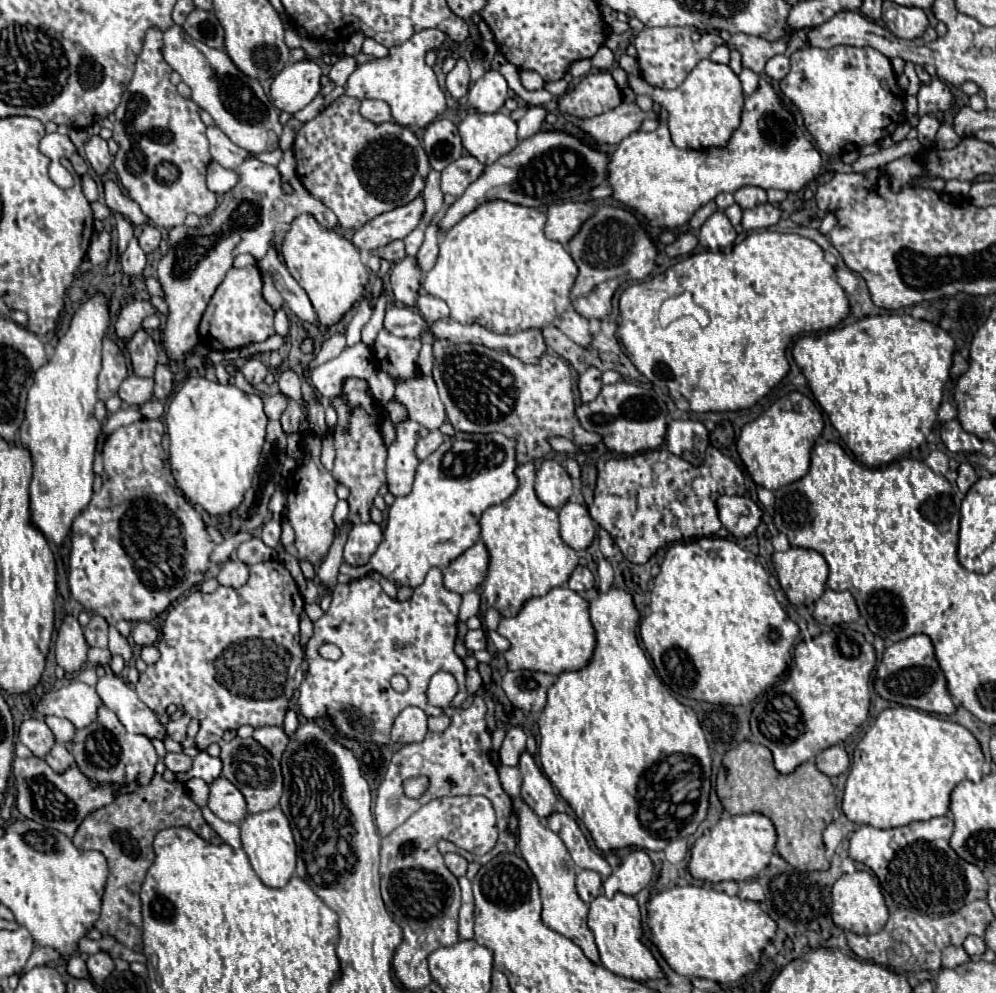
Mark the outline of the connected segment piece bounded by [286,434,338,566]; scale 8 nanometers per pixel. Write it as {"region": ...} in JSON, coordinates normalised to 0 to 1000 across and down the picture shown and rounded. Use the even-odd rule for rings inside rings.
{"region":[[[309,437],[307,441],[307,453],[311,457],[309,467],[303,467],[299,471],[299,484],[291,487],[291,494],[296,497],[290,497],[292,506],[288,507],[288,524],[293,528],[295,536],[297,536],[297,554],[299,554],[299,562],[303,564],[311,564],[315,570],[321,568],[321,564],[329,558],[329,552],[335,544],[335,526],[333,526],[333,516],[335,510],[339,506],[337,502],[337,489],[339,485],[335,485],[335,481],[331,481],[331,475],[321,467],[321,441]]]}

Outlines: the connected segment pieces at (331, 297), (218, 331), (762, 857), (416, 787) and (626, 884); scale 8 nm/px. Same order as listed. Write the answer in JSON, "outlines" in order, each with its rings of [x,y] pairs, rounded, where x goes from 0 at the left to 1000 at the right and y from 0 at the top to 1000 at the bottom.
{"outlines":[[[[303,216],[293,224],[283,246],[283,256],[291,276],[309,296],[323,328],[341,324],[341,320],[363,300],[365,290],[371,284],[371,272],[363,266],[359,250],[339,234],[319,228],[309,216]]],[[[257,266],[247,270],[231,270],[225,284],[215,294],[203,324],[201,342],[209,352],[227,354],[255,344],[265,344],[275,336],[275,312],[263,298],[263,277]]],[[[767,820],[727,822],[719,832],[709,836],[695,852],[691,876],[701,886],[725,888],[725,886],[753,886],[759,884],[773,868],[779,850],[779,836],[773,824]]],[[[420,781],[420,783],[412,783],[406,788],[406,802],[410,804],[422,804],[430,794],[430,783],[428,781]]],[[[635,856],[614,878],[614,882],[606,886],[606,900],[608,904],[614,904],[618,898],[637,902],[653,890],[655,882],[657,872],[653,862],[647,856]]]]}

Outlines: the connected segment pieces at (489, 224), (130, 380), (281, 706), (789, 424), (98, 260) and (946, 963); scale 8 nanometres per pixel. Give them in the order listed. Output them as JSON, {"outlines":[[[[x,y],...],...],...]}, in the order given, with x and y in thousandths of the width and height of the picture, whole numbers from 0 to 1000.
{"outlines":[[[[504,201],[486,203],[446,236],[442,244],[440,264],[432,274],[428,274],[424,290],[430,296],[446,302],[452,310],[452,320],[464,326],[476,324],[494,332],[496,314],[504,316],[508,312],[522,312],[522,332],[550,328],[572,308],[572,290],[578,282],[580,270],[564,246],[546,238],[546,226],[548,216],[540,209],[528,209]]],[[[129,379],[120,387],[120,403],[129,405],[131,409],[143,409],[145,405],[153,403],[153,393],[155,393],[155,383],[153,381],[139,381],[139,379]]],[[[279,562],[251,570],[249,586],[241,592],[219,590],[213,598],[193,596],[169,614],[159,647],[161,665],[149,671],[137,689],[141,705],[153,715],[167,715],[171,709],[181,709],[189,723],[201,727],[197,741],[199,755],[207,755],[213,747],[221,747],[227,735],[237,735],[245,729],[253,733],[283,731],[291,705],[305,685],[305,655],[299,640],[303,614],[303,598]]],[[[795,395],[783,403],[779,403],[763,421],[749,427],[741,441],[741,457],[753,475],[755,483],[771,493],[781,493],[793,485],[811,477],[813,471],[813,455],[819,441],[825,437],[827,421],[819,407],[803,397]]],[[[100,234],[100,238],[90,246],[90,252],[88,252],[88,260],[90,264],[96,268],[96,266],[102,266],[110,260],[110,236],[108,234]]],[[[952,953],[950,957],[946,957],[946,975],[960,975],[972,967],[974,963],[966,953]]]]}

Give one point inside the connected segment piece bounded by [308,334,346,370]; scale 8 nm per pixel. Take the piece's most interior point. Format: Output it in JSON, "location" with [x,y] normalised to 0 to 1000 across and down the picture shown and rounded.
{"location":[336,346]}

